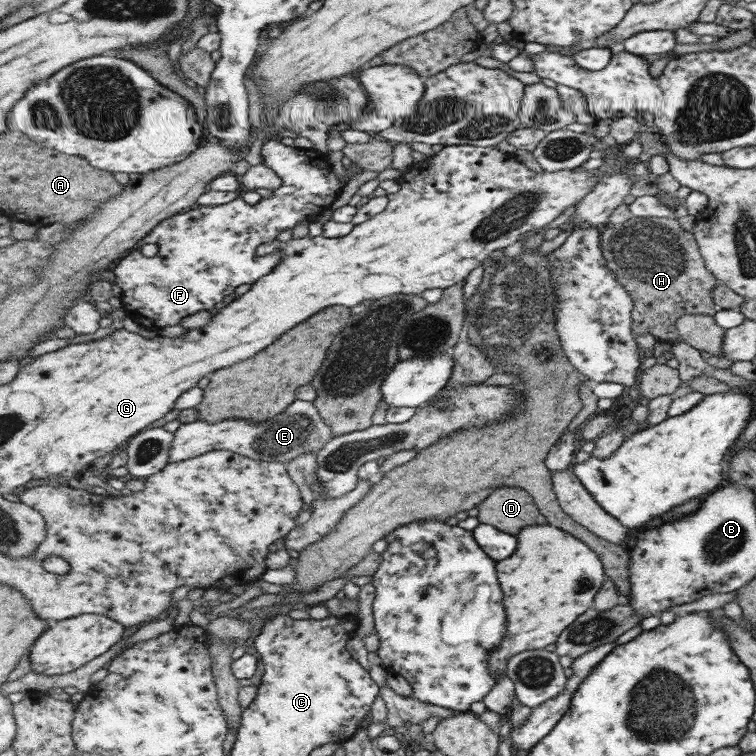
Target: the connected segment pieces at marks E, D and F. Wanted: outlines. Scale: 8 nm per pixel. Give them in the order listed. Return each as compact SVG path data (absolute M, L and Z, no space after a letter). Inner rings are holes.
M297 400L283 414L260 423L245 419L227 419L219 424L209 424L201 419L183 423L177 429L175 441L171 445L170 463L195 458L212 450L231 450L255 460L282 462L289 466L296 457L317 455L332 440L331 434L334 432L325 422L316 404Z
M523 487L495 489L477 507L479 522L493 524L507 534L519 534L522 528L547 524L536 500Z
M276 137L265 141L261 154L264 163L283 179L283 186L277 188L271 198L263 198L254 206L247 204L243 198L237 198L221 206L197 206L176 214L143 238L137 244L138 247L129 252L127 258L120 259L119 266L116 266L112 273L115 283L122 289L119 302L129 318L140 326L160 330L165 326L175 326L185 316L197 314L202 310L214 312L215 304L222 307L225 296L233 294L235 288L239 288L241 284L253 285L281 264L284 255L281 251L257 256L257 248L261 244L277 241L281 232L291 230L304 222L314 223L321 220L325 213L329 213L331 204L337 200L345 183L335 170L330 169L326 153L317 148L305 150L286 146ZM143 244L155 244L158 247L157 254L153 257L145 256L141 252Z

